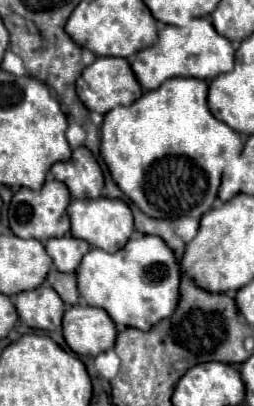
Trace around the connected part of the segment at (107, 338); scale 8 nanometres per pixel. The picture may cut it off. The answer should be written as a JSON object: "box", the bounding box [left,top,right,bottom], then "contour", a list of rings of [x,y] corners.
{"box":[63,304,117,356],"contour":[[[75,304],[63,314],[63,338],[79,356],[97,356],[115,346],[117,328],[103,308]]]}

